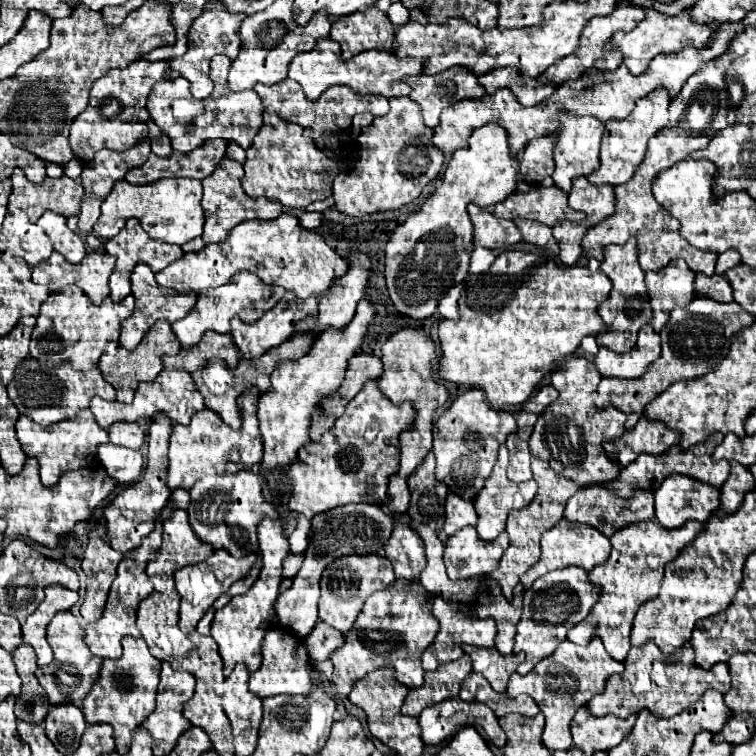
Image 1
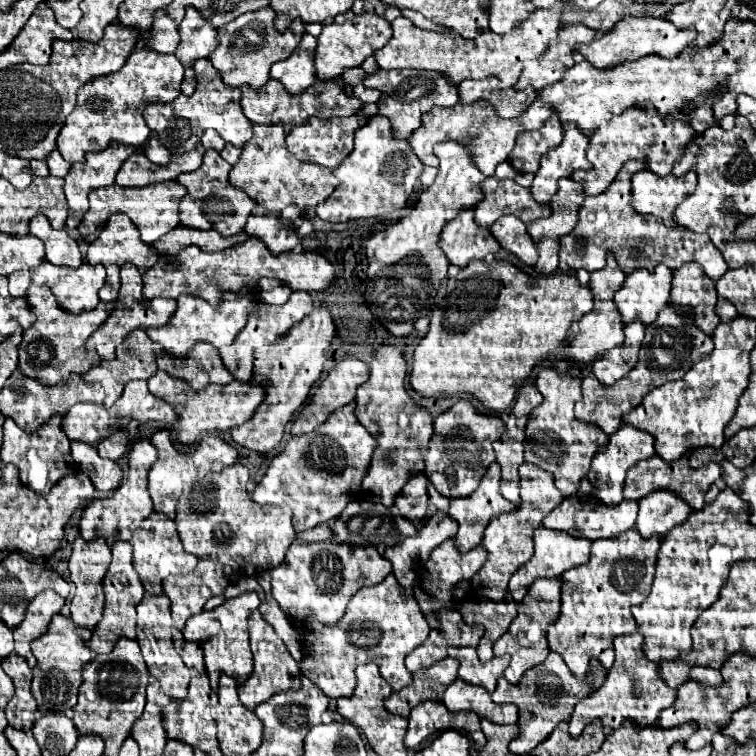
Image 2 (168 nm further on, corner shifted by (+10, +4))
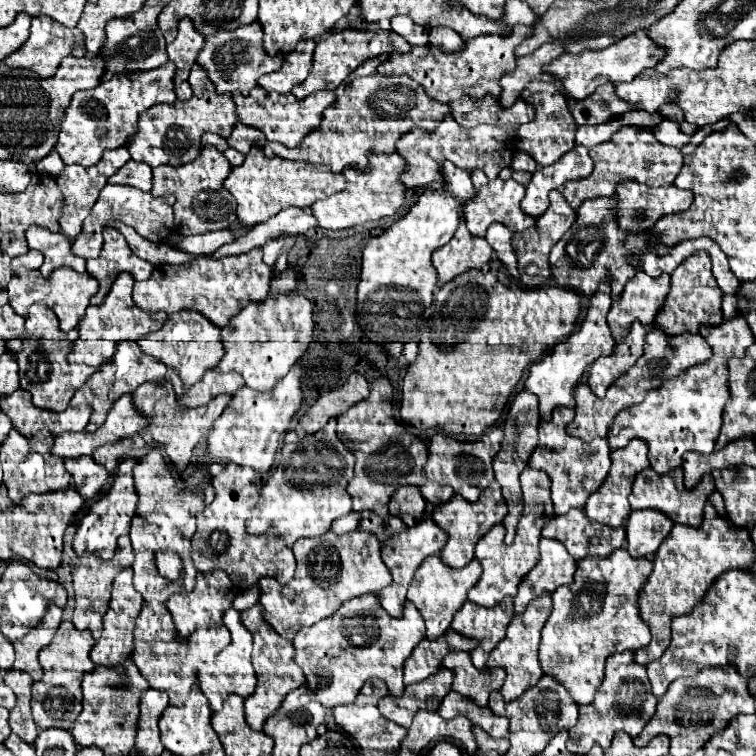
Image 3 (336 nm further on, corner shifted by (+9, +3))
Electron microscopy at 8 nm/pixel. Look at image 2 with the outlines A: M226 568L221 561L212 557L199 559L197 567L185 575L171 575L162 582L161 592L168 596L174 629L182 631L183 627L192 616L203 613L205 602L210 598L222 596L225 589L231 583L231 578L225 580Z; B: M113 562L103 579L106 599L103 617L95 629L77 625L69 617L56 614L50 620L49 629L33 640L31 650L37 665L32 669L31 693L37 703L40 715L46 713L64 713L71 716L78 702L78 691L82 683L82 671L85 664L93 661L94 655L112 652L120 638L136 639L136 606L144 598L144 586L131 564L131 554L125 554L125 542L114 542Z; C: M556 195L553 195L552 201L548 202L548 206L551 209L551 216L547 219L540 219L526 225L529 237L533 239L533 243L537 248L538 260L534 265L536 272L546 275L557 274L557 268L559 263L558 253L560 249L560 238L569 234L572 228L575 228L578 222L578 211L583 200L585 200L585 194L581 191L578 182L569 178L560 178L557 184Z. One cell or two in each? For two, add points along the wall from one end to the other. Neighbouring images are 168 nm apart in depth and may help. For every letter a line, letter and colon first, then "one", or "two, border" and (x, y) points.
A: one
B: two, border (92, 630), (87, 640), (87, 647), (93, 655)
C: one

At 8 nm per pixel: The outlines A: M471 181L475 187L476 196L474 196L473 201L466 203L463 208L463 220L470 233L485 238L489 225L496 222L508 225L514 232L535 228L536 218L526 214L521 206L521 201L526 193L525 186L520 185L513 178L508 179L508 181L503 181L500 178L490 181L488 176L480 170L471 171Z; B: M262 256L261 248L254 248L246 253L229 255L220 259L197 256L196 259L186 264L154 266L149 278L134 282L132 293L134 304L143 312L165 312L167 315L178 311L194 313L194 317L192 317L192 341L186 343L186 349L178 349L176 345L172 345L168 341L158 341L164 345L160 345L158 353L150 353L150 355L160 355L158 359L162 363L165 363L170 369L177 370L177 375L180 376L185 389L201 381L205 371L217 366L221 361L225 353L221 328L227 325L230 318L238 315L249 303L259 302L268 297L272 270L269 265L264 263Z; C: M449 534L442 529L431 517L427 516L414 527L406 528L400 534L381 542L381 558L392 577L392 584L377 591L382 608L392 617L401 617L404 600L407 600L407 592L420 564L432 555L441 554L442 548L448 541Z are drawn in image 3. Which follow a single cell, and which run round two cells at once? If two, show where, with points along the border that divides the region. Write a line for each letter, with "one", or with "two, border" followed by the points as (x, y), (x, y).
A: one
B: two, border (181, 310), (183, 308), (192, 308), (206, 316), (220, 328)
C: one

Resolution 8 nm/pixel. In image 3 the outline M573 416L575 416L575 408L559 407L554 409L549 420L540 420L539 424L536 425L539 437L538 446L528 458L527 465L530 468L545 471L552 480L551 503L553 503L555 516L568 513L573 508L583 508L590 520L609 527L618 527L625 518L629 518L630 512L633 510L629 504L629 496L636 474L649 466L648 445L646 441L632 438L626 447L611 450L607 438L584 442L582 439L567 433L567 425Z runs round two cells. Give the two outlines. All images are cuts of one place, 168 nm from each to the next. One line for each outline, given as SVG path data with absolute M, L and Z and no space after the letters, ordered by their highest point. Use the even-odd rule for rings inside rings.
M575 408L554 409L549 420L537 424L538 446L528 458L530 468L545 471L551 482L551 498L555 516L568 513L573 508L583 508L594 490L606 479L611 468L611 449L607 438L584 442L567 433L567 425L575 416Z
M632 438L626 447L611 450L610 472L600 487L594 490L594 493L590 494L586 506L583 507L588 518L609 527L620 526L625 518L629 518L630 512L633 510L629 504L629 496L636 474L646 469L647 466L649 466L649 459L646 441L639 438Z

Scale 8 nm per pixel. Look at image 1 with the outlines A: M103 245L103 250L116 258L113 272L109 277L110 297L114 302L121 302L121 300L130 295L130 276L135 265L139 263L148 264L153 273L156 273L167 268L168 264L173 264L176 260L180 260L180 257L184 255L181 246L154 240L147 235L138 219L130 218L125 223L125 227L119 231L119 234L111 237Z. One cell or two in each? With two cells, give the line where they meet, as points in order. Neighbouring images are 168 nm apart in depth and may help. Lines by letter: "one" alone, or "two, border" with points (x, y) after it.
A: one

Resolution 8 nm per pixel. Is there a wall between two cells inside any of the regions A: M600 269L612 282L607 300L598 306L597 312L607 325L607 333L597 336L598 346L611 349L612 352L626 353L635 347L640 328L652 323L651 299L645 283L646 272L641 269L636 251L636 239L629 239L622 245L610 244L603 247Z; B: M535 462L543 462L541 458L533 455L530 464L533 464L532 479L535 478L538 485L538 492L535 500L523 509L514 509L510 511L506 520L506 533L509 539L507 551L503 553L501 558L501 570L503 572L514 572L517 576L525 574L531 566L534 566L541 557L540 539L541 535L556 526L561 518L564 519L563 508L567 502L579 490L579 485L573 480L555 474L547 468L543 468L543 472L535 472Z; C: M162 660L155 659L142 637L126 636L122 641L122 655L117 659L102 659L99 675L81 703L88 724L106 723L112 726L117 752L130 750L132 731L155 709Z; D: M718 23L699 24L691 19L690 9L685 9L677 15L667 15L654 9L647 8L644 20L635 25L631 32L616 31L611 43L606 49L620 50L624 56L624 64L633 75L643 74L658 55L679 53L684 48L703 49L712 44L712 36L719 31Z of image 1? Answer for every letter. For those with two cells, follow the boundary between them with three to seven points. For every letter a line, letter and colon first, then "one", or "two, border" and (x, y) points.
A: one
B: one
C: one
D: one

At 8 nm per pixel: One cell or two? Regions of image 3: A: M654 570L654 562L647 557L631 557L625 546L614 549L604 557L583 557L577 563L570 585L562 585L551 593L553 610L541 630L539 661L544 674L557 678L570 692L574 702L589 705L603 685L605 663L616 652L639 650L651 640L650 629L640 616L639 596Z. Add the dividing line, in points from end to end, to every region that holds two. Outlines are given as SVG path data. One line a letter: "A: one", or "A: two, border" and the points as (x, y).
A: one

